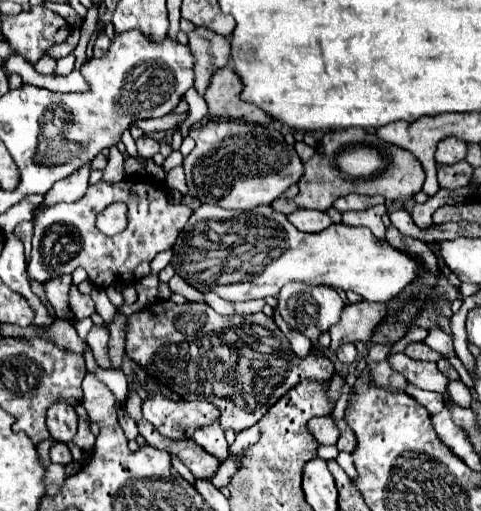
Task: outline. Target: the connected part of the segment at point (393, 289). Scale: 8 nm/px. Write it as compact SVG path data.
M201 204L201 206L193 212L193 216L189 218L187 228L179 234L179 238L177 238L175 246L173 246L173 260L171 260L171 262L173 262L173 266L175 266L175 272L177 272L187 284L195 286L199 292L209 292L209 290L213 290L213 292L217 292L221 298L225 298L225 300L229 300L229 302L245 302L245 300L275 296L275 294L279 294L279 290L281 290L287 282L305 282L305 284L311 284L311 286L323 286L323 284L325 284L325 286L331 286L331 288L341 288L341 290L345 290L345 292L347 292L347 290L353 290L355 294L363 296L363 300L367 300L367 302L389 302L389 300L397 298L409 284L419 282L421 276L423 276L423 272L425 272L425 266L421 264L421 260L417 260L417 258L413 258L413 256L409 256L409 254L393 248L393 246L387 244L385 240L377 240L367 228L351 228L351 226L345 226L345 224L333 224L333 226L317 232L317 234L303 234L303 232L299 232L283 214L275 212L271 206L265 206L265 210L253 208L253 210L247 210L247 212L237 212L237 210L223 210L223 208L213 206L213 204Z

